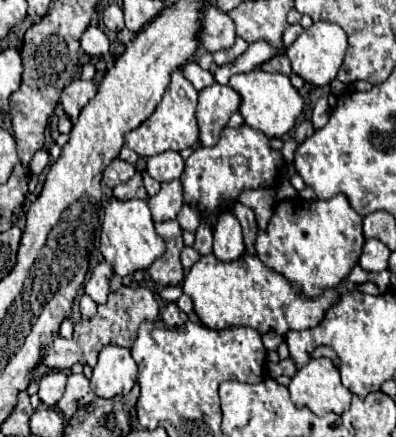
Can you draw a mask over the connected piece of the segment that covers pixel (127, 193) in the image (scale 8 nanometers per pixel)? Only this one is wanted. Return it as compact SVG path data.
M136 172L128 182L116 186L114 188L114 196L120 198L120 200L130 200L130 198L148 200L148 194L146 194L144 184L142 184L142 172Z

